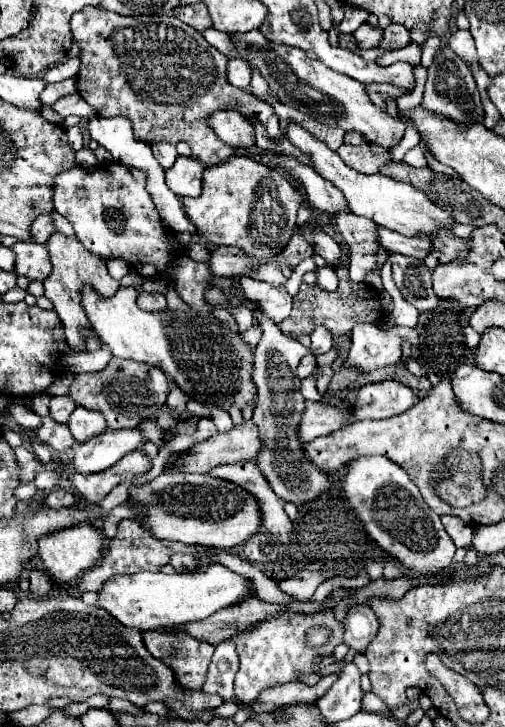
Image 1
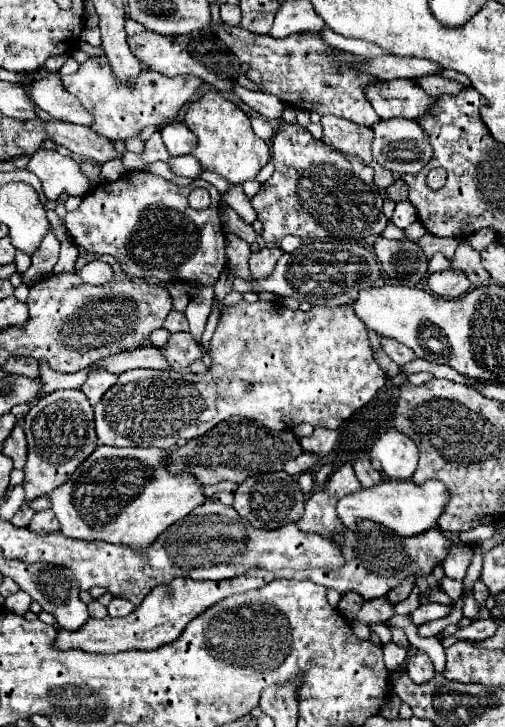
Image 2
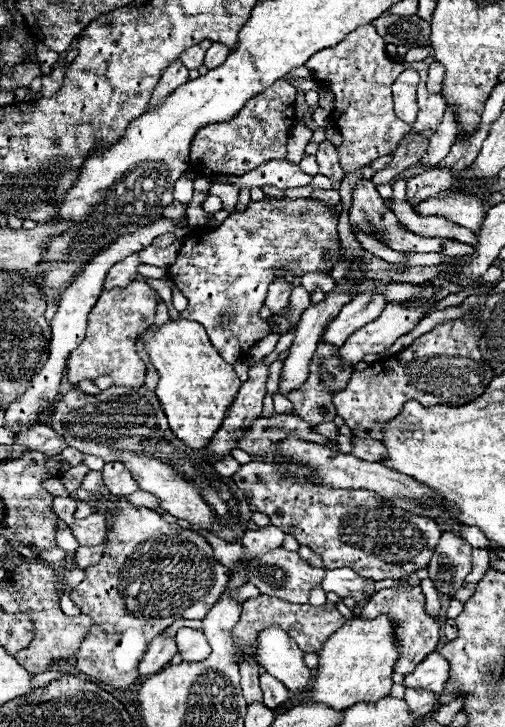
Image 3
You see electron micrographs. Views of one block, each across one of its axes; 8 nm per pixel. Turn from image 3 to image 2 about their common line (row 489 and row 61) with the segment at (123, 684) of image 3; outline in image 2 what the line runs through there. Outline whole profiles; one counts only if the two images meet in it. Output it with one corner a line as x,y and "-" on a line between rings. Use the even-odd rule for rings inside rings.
104,56
88,58
84,64
80,64
80,70
76,74
62,76
62,84
92,114
94,122
88,128
108,138
110,142
114,140
124,142
128,138
138,136
140,130
146,126
158,128
162,124
172,122
172,118
180,114
182,106
188,104
190,98
204,86
200,78
192,78
190,74
168,78
158,72
142,72
136,80
132,80
126,86
112,76
112,70

